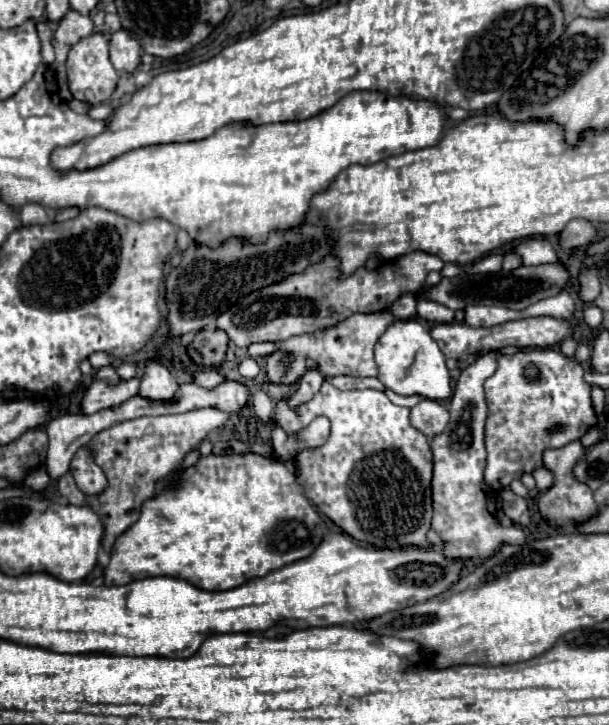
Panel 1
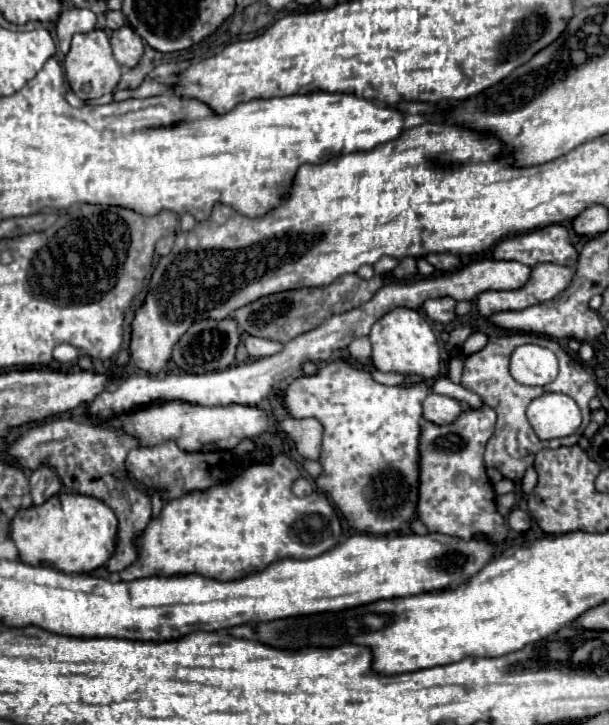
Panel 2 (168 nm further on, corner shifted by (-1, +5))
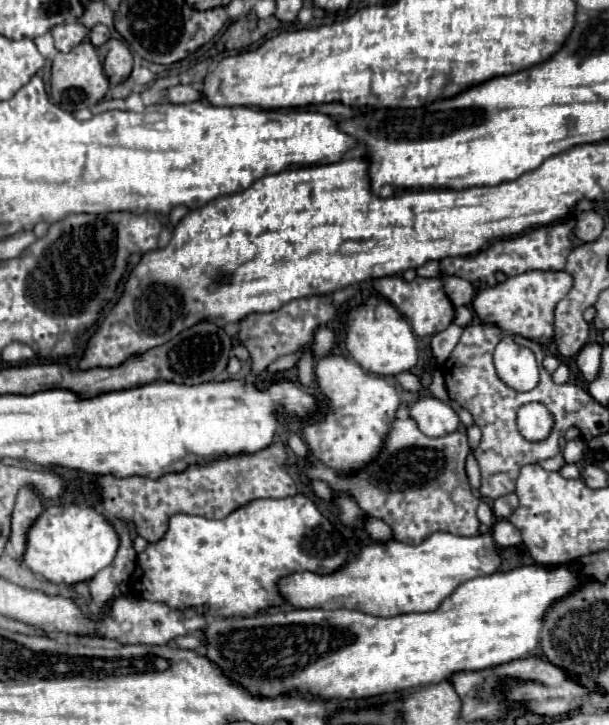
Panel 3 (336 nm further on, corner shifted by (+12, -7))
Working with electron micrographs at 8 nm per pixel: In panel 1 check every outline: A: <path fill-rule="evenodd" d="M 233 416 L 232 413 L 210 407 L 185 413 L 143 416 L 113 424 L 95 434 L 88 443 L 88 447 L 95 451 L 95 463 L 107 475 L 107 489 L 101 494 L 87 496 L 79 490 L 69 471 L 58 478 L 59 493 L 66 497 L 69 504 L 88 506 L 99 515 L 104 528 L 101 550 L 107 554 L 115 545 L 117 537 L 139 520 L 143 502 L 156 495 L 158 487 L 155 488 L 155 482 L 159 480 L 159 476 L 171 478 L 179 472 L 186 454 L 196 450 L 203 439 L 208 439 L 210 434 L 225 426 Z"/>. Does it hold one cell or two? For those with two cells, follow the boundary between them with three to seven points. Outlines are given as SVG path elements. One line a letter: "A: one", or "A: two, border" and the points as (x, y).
A: one

